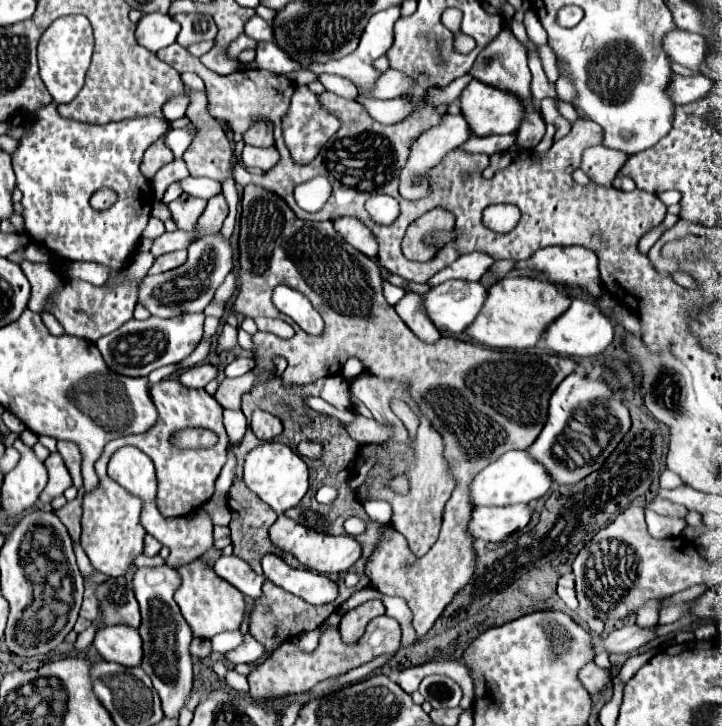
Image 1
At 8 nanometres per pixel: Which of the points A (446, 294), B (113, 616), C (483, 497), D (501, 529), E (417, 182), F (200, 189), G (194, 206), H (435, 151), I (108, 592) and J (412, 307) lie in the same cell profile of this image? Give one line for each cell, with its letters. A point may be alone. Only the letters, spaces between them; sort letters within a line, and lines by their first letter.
A
B I
C
D
E H
F
G
J

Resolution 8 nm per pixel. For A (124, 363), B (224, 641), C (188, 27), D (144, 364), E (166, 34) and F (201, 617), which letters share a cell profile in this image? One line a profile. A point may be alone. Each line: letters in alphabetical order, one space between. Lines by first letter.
A D
B
C
E
F

